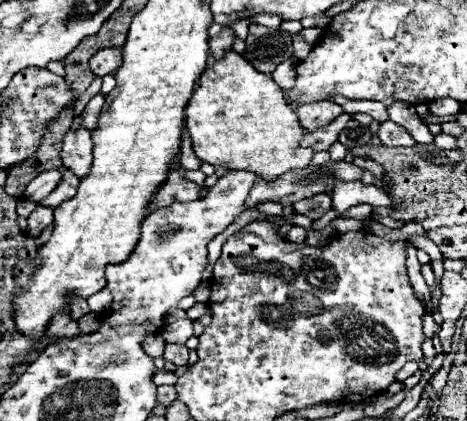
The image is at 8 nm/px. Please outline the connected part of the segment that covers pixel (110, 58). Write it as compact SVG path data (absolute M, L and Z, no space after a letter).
M100 49L90 59L90 69L94 71L94 75L100 75L100 77L114 73L120 65L122 65L122 51L120 49Z

